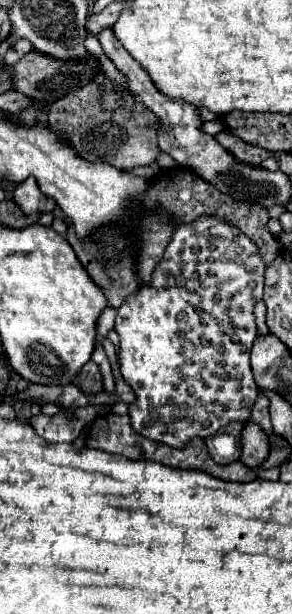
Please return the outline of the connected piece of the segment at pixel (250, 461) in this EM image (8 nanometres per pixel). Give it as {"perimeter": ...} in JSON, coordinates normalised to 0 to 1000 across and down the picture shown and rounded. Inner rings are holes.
{"perimeter":[[[846,689],[832,699],[832,715],[825,715],[825,751],[846,761],[880,761],[921,744],[921,712],[901,708],[901,702],[873,689]]]}

